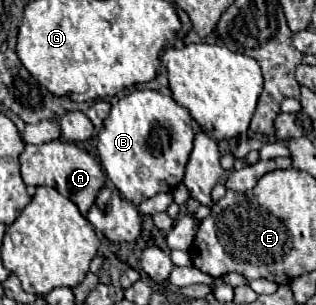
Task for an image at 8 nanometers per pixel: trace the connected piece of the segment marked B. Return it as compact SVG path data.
M153 89L131 91L121 97L99 133L99 157L107 177L133 205L155 197L157 193L171 193L183 179L189 153L193 149L193 119L189 111Z

